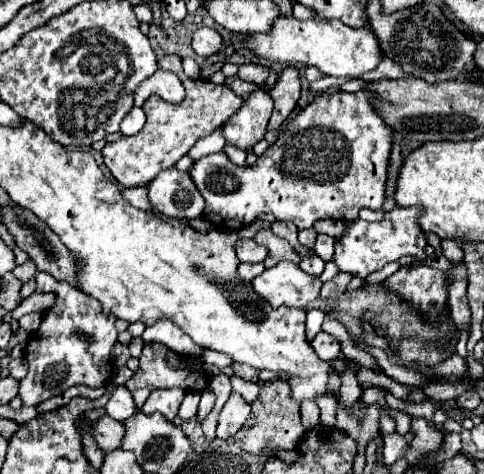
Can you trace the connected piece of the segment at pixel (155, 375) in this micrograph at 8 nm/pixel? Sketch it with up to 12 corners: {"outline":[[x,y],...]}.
{"outline":[[145,343],[125,383],[141,409],[155,389],[203,393],[211,375],[191,357],[165,361],[163,343]]}

